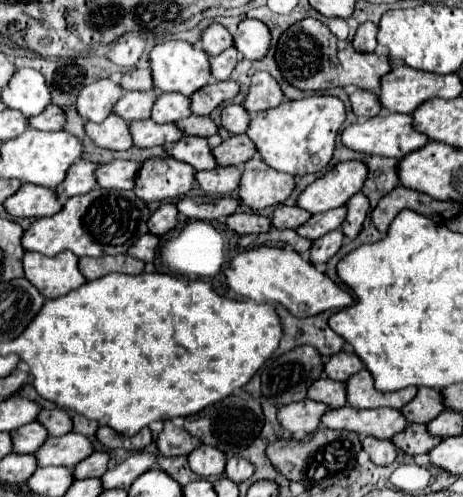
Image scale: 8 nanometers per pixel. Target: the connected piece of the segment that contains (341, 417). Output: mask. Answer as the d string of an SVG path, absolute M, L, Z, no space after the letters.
M351 406L327 410L321 418L325 428L351 430L357 434L369 434L375 438L393 438L407 428L407 418L395 408L375 408L375 410L353 410Z

